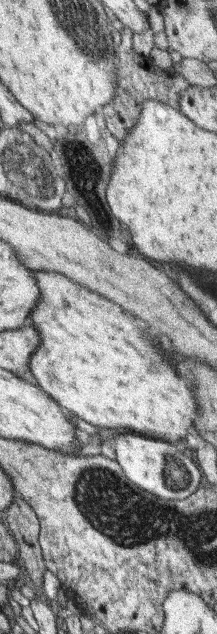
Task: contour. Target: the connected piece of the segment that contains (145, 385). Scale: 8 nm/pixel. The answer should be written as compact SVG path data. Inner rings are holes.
M33 272L41 297L26 323L33 324L42 339L41 347L31 353L30 358L31 372L38 386L65 410L95 427L104 428L106 433L109 429L125 429L161 441L185 439L197 417L197 398L193 376L189 374L189 378L185 378L179 374L173 360L167 356L171 351L175 353L170 339L125 308L61 273Z

